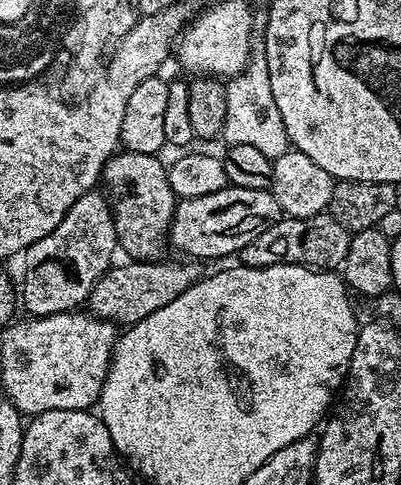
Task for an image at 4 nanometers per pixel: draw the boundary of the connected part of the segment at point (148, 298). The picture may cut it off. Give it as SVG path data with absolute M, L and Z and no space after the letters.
M183 259L180 265L165 261L162 263L127 263L131 265L116 264L108 269L101 282L103 297L94 298L95 305L99 308L96 309L98 316L110 321L116 327L135 325L147 315L152 315L161 307L165 307L167 303L172 303L173 299L200 281L201 272L195 266L198 264L187 259Z

